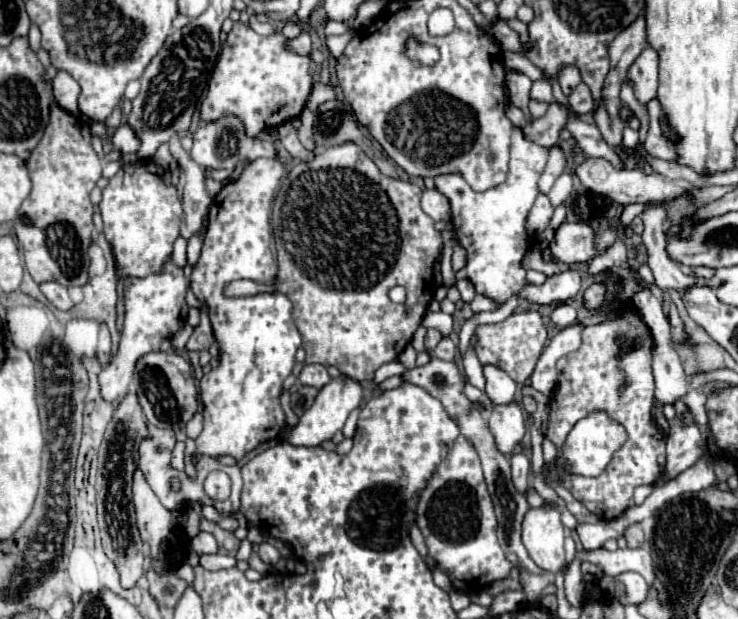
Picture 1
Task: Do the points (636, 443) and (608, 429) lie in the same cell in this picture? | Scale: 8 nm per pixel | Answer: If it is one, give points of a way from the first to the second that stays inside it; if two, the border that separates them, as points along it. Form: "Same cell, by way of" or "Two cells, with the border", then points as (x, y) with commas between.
Two cells, with the border (569, 433), (571, 428), (581, 418), (595, 410), (604, 410), (613, 420), (620, 422), (625, 427), (627, 441), (613, 456), (611, 463), (604, 471)

